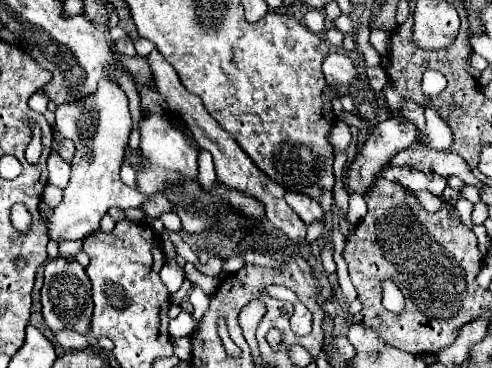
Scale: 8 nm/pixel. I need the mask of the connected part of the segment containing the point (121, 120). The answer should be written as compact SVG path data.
M100 80L96 94L56 108L52 148L70 138L76 142L76 156L72 160L72 180L64 190L64 198L56 208L52 208L46 222L50 240L56 240L58 244L66 240L82 240L90 232L100 228L100 218L106 214L108 208L116 206L126 210L144 202L144 194L124 186L124 182L120 180L120 164L130 130L132 120L128 98L120 90L120 86L110 80Z

